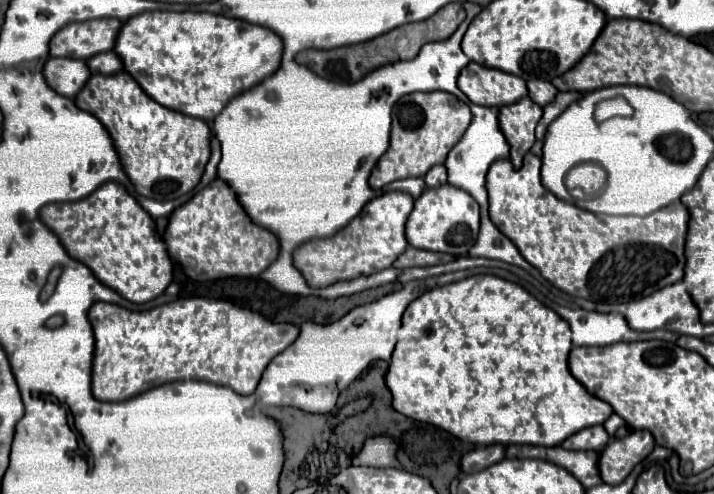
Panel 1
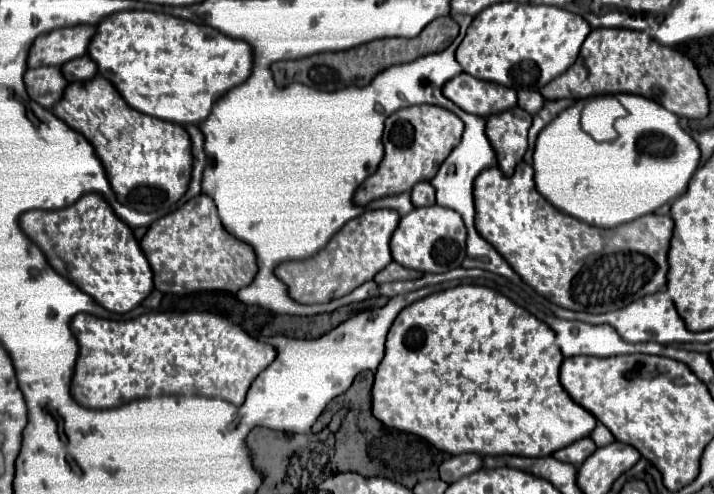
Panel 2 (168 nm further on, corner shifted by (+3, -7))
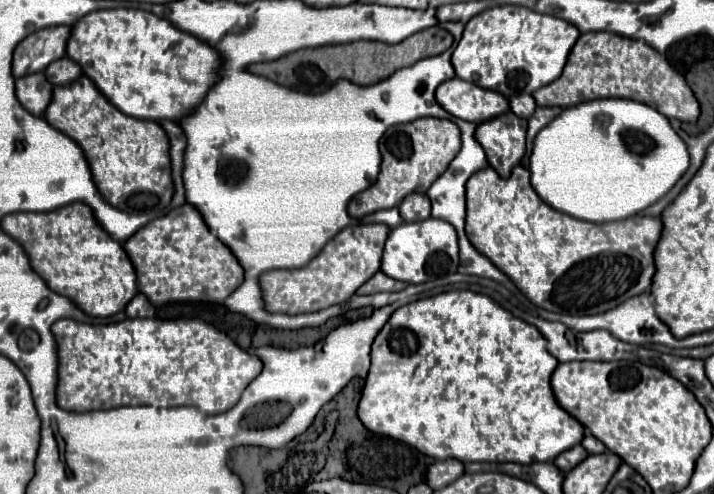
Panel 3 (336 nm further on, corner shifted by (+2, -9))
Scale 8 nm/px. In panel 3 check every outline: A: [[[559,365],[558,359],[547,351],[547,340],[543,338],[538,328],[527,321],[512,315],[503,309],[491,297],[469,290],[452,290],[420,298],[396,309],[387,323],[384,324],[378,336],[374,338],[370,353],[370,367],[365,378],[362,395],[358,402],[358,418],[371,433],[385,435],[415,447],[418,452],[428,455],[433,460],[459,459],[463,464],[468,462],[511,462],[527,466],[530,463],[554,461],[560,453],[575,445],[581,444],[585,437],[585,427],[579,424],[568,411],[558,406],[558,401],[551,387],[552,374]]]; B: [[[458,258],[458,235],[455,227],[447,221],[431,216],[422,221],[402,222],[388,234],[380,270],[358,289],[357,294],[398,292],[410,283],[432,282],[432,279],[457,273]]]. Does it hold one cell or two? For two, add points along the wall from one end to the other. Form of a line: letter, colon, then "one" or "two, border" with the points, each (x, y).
A: one
B: two, border (380, 270), (391, 277), (408, 283)

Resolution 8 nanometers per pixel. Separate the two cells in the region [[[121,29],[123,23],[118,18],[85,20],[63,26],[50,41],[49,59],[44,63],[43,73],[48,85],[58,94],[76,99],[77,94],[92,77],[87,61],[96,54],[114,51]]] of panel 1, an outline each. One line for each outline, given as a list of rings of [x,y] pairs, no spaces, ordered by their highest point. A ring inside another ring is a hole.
[[[100,18],[73,22],[63,26],[57,31],[50,41],[49,57],[65,57],[88,61],[96,54],[114,51],[116,39],[119,39],[119,32],[123,29],[123,23],[118,18]]]
[[[49,57],[44,63],[44,76],[55,92],[76,99],[92,77],[87,61],[65,57]]]

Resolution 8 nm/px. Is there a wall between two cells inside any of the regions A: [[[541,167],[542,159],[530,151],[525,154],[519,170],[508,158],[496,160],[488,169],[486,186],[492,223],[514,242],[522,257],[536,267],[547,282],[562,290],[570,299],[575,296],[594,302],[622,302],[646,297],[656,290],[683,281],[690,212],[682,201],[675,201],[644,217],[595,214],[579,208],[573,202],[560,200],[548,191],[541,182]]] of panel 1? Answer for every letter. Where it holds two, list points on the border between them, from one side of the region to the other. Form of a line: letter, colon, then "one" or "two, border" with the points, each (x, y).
A: one

